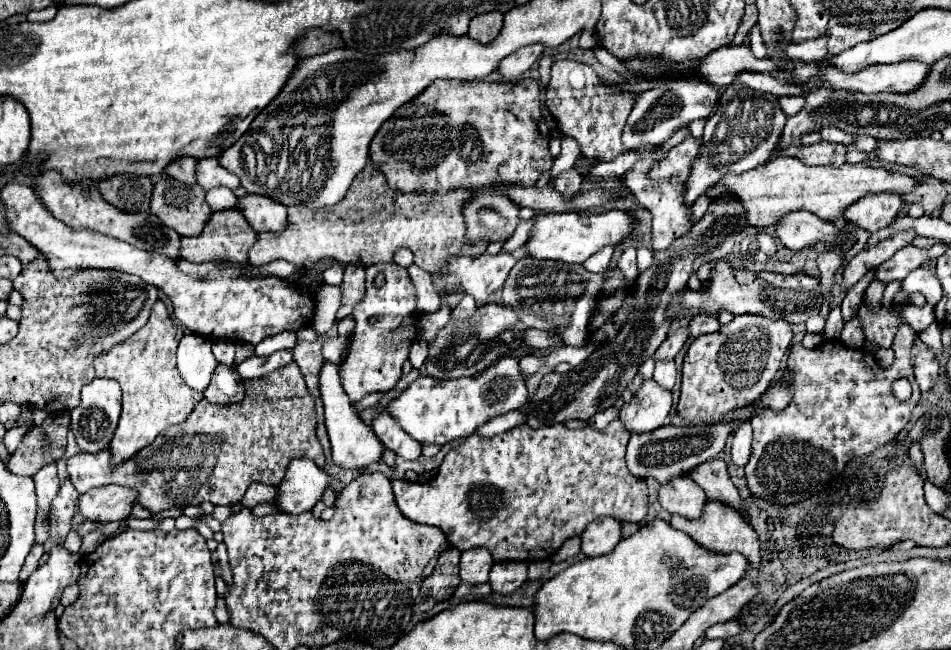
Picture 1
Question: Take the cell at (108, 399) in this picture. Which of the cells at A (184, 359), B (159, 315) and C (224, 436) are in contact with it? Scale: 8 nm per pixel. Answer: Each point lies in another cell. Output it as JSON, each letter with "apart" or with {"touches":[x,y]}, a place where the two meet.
{"A":"apart","B":{"touches":[120,404]},"C":{"touches":[94,452]}}

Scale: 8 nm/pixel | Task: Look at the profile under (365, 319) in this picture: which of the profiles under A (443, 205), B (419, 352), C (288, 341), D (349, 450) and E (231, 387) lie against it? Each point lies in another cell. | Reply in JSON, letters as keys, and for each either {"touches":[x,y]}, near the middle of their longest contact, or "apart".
{"A":{"touches":[379,262]},"B":{"touches":[410,347]},"C":"apart","D":{"touches":[342,387]},"E":"apart"}

